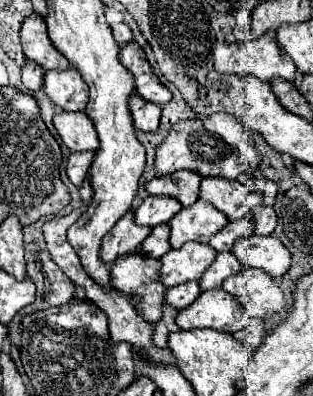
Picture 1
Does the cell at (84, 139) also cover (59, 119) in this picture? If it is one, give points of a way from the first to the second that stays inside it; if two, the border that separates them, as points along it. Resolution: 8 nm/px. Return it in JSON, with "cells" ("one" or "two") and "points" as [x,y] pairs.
{"cells":"one","points":[[74,127]]}

